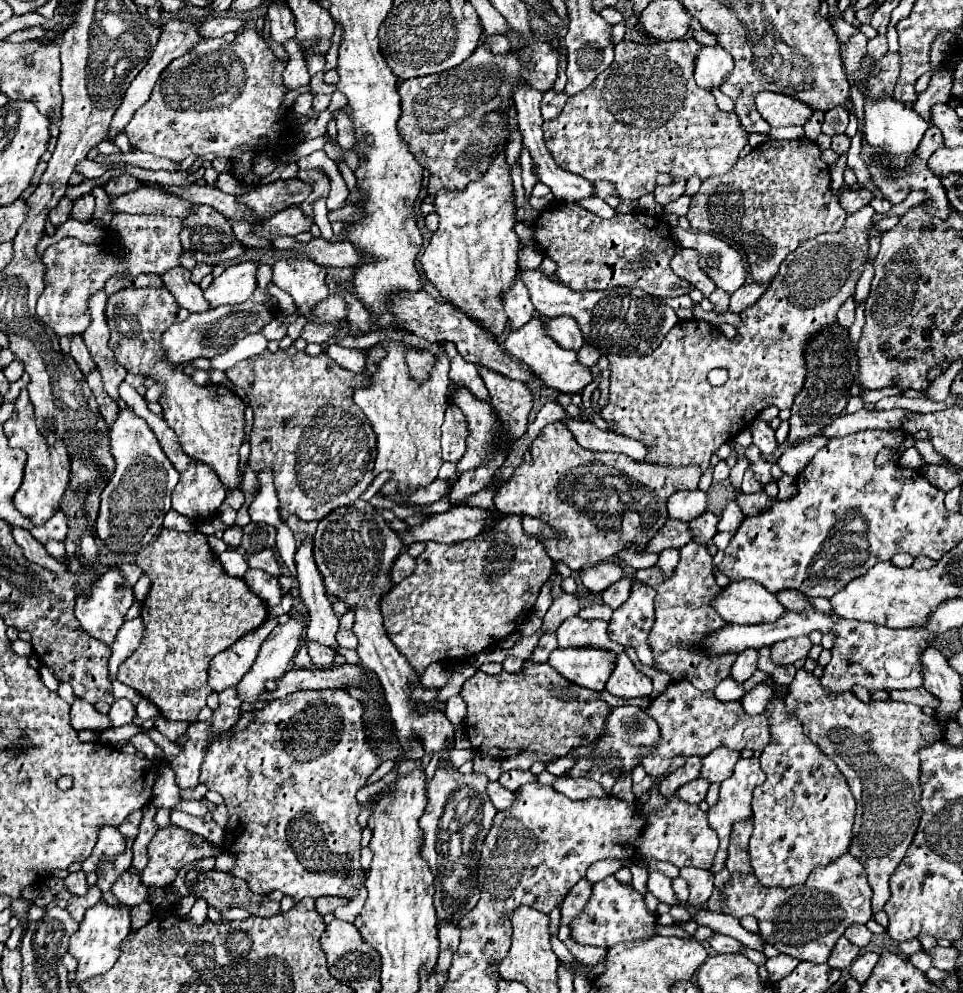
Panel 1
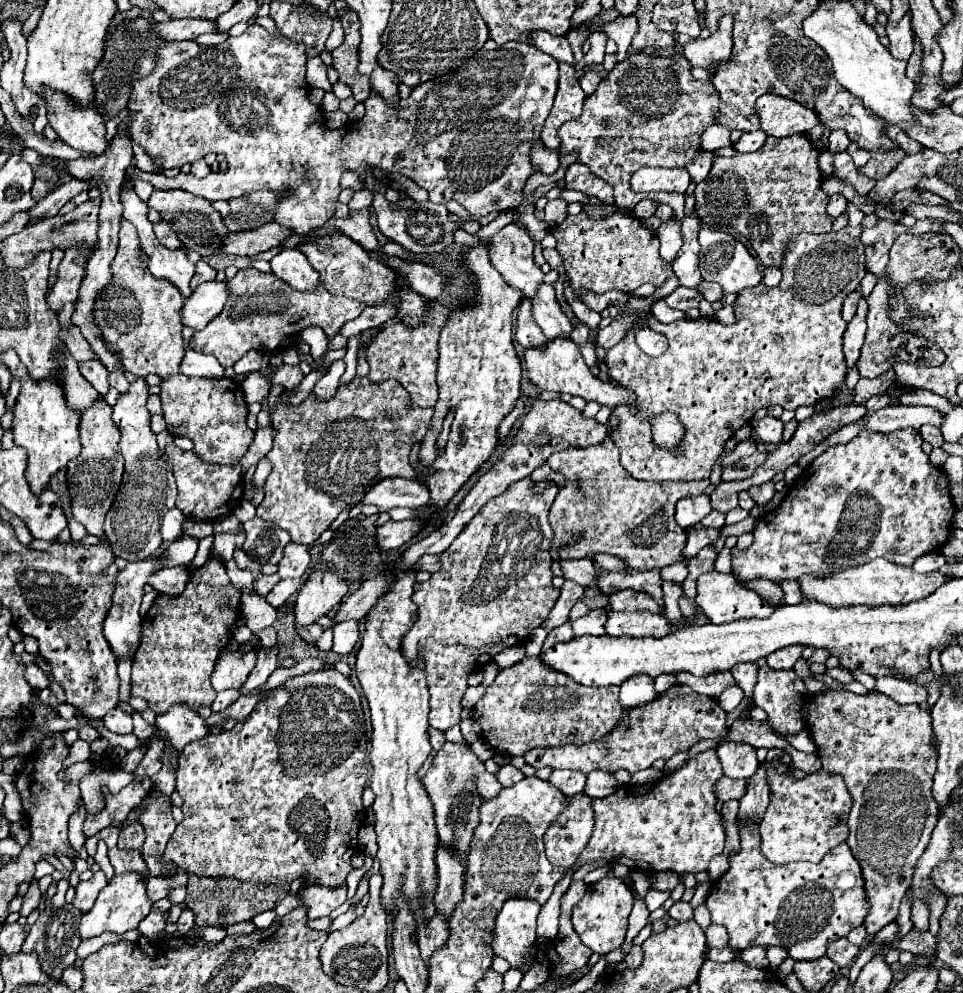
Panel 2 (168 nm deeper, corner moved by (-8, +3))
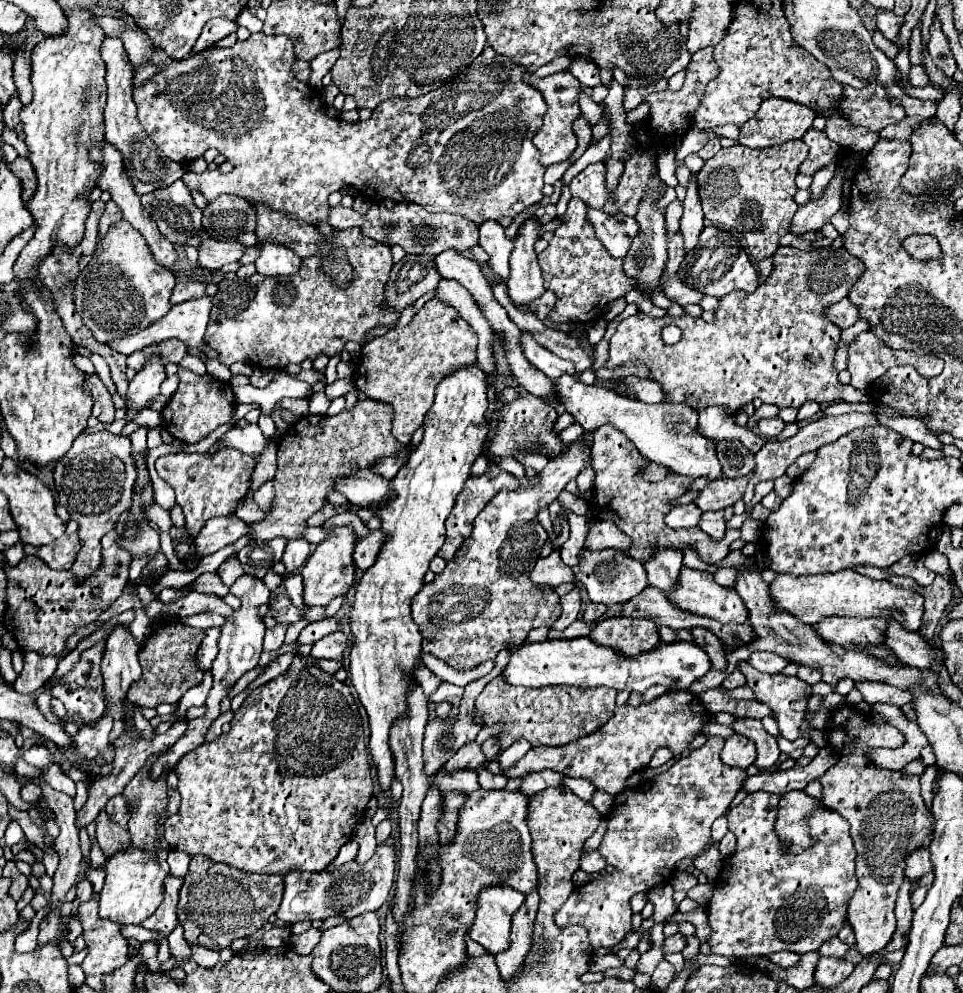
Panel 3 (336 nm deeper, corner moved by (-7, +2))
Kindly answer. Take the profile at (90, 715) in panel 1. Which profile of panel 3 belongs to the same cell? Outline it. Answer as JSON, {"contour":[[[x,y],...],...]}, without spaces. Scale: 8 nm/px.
{"contour":[[[50,765],[50,767],[40,775],[40,779],[42,779],[44,783],[48,783],[50,787],[58,789],[58,791],[64,791],[64,793],[70,793],[70,795],[76,793],[76,783],[62,773],[60,765]]]}

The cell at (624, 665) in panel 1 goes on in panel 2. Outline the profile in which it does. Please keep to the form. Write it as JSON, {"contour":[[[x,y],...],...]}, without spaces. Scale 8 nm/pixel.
{"contour":[[[633,676],[633,680],[627,680],[625,684],[621,684],[619,702],[623,708],[637,708],[655,700],[655,696],[657,692],[649,676]]]}

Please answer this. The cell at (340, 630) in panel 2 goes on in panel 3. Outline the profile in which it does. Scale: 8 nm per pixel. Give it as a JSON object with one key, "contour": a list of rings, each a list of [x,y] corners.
{"contour":[[[336,631],[336,633],[330,633],[330,635],[322,637],[320,641],[316,641],[312,647],[312,655],[322,657],[322,659],[338,659],[340,661],[346,647],[348,647],[348,635],[342,631]]]}

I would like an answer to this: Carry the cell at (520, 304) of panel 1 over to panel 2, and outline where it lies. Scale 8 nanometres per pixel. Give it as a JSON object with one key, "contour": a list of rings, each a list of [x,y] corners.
{"contour":[[[523,298],[519,312],[517,312],[517,322],[515,322],[515,340],[523,348],[543,348],[547,344],[547,338],[543,336],[541,328],[533,322],[531,316],[531,304],[527,298]]]}

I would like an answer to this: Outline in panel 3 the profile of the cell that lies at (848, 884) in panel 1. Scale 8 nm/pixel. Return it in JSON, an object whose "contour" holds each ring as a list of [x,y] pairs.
{"contour":[[[752,793],[748,795],[738,807],[728,811],[728,829],[736,835],[738,847],[714,883],[712,899],[706,905],[706,913],[710,919],[712,935],[708,939],[712,953],[724,957],[748,957],[748,955],[762,955],[768,957],[774,951],[794,951],[794,953],[808,953],[818,951],[820,945],[836,937],[838,931],[848,921],[848,901],[852,893],[856,893],[858,881],[854,875],[854,859],[856,851],[852,845],[852,837],[848,833],[848,821],[830,809],[818,809],[808,825],[810,835],[818,837],[818,843],[802,855],[782,855],[778,847],[778,839],[774,833],[774,819],[776,819],[776,805],[780,795],[774,793]]]}

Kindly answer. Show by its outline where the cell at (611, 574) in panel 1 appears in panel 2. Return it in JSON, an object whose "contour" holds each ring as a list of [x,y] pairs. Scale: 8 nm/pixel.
{"contour":[[[581,558],[581,560],[559,560],[563,578],[573,580],[581,586],[593,586],[593,580],[597,580],[597,570],[595,564],[589,558]]]}

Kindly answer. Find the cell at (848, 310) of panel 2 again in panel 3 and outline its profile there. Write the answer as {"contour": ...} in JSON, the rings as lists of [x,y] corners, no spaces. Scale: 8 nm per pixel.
{"contour":[[[842,299],[840,303],[834,303],[826,309],[826,315],[832,323],[836,323],[840,329],[846,329],[850,325],[854,325],[860,317],[860,309],[856,309],[856,305],[852,305],[852,301]]]}

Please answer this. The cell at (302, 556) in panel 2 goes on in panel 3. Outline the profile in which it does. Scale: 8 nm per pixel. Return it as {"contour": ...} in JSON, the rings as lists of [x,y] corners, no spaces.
{"contour":[[[306,539],[288,541],[284,557],[282,557],[282,563],[286,567],[286,575],[292,575],[294,571],[298,571],[306,563],[308,553],[310,553],[310,543]]]}

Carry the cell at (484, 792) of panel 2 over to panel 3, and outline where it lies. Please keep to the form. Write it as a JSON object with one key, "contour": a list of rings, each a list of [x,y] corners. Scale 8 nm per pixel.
{"contour":[[[442,769],[432,777],[432,781],[442,789],[442,791],[454,791],[454,793],[464,793],[470,795],[472,791],[480,789],[478,783],[478,771],[476,769],[464,769],[456,773],[442,773]]]}

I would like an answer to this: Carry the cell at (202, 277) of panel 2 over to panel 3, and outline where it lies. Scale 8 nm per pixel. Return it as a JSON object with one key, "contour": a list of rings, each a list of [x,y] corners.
{"contour":[[[190,277],[190,279],[186,279],[186,281],[178,281],[178,283],[176,283],[170,303],[176,305],[176,303],[182,303],[182,301],[200,297],[200,295],[204,295],[204,293],[206,293],[206,283],[200,281],[200,279],[196,279],[196,277]]]}

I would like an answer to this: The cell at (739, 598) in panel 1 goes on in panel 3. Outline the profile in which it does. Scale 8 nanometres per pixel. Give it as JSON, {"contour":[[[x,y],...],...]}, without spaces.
{"contour":[[[684,567],[680,573],[680,585],[668,599],[688,613],[710,617],[710,619],[720,621],[720,623],[744,623],[744,621],[748,621],[748,609],[744,607],[744,601],[740,601],[740,595],[734,589],[724,589],[722,585],[716,585],[712,573],[708,573],[708,571],[696,571],[696,569]]]}

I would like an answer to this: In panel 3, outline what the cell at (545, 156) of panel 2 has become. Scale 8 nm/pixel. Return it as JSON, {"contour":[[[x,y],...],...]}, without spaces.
{"contour":[[[568,159],[568,161],[562,161],[560,165],[550,165],[550,167],[546,167],[544,183],[556,183],[556,181],[564,175],[564,171],[566,171],[566,169],[568,169],[568,167],[574,162],[575,160]]]}

